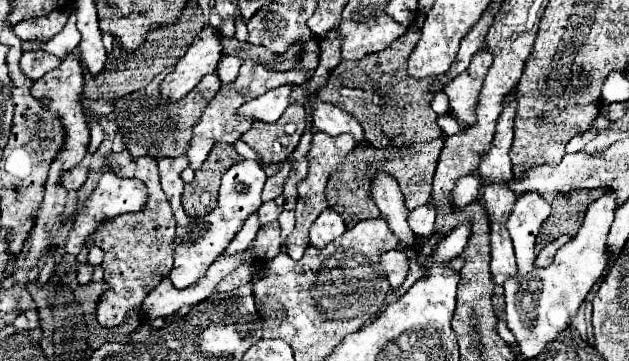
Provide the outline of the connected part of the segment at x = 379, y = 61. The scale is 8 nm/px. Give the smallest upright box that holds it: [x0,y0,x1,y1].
[319,28,443,148]

